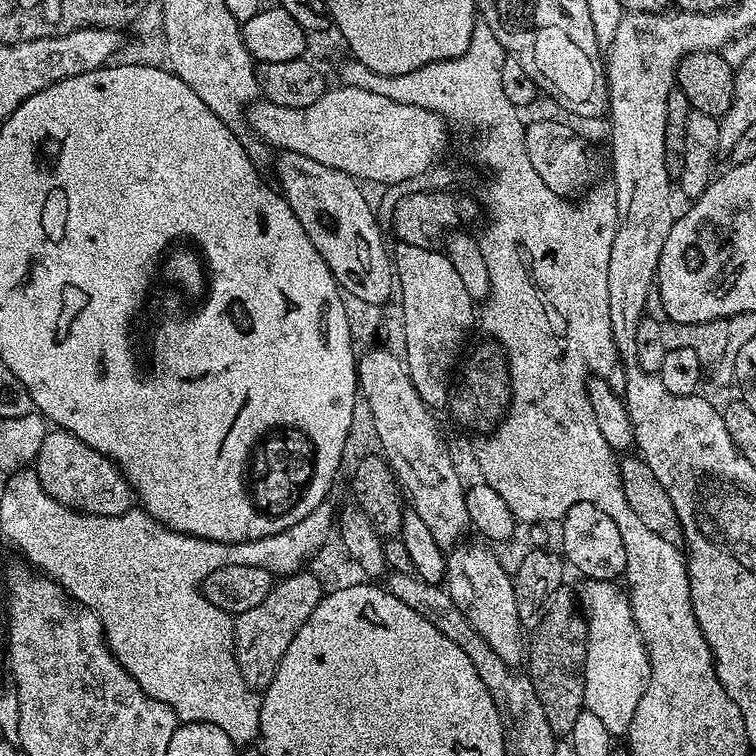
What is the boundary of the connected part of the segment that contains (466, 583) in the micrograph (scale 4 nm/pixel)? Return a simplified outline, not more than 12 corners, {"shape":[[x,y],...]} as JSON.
{"shape":[[457,543],[454,606],[507,664],[526,644],[509,569],[487,543]]}

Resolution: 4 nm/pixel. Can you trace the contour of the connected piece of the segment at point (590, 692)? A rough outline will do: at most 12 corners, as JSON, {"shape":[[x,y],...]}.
{"shape":[[583,579],[584,705],[627,733],[649,684],[627,591]]}

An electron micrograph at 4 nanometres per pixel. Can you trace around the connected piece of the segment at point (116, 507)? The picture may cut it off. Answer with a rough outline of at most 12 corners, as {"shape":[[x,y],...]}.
{"shape":[[49,430],[34,461],[42,490],[92,516],[126,514],[118,464]]}

